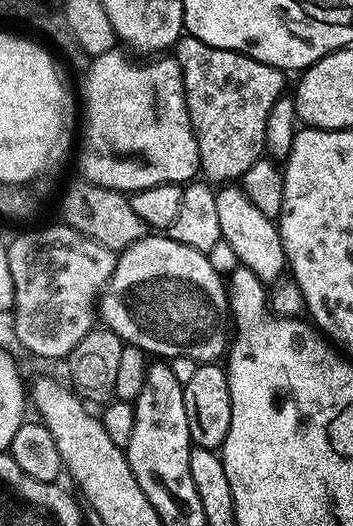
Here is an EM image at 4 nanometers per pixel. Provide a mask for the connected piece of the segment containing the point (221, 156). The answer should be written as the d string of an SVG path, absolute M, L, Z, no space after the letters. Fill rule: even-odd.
M187 38L178 45L179 56L177 55L177 63L182 69L183 91L186 93L187 99L187 113L191 119L191 130L195 134L195 141L199 144L199 162L201 165L201 172L204 177L212 185L215 186L227 186L232 182L239 182L246 177L249 170L253 170L253 166L257 166L257 162L264 159L267 151L267 127L269 126L269 118L273 114L274 107L277 106L279 100L284 99L285 92L283 87L286 86L287 80L280 69L274 68L269 64L262 64L259 60L254 60L252 56L240 54L234 50L228 50L225 48L211 48L207 44L203 44L199 40L194 38Z

